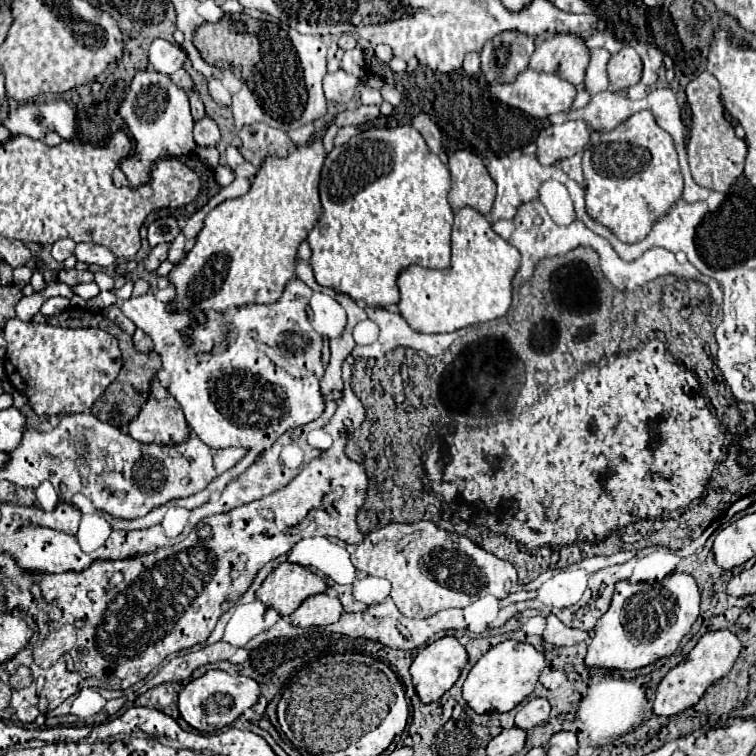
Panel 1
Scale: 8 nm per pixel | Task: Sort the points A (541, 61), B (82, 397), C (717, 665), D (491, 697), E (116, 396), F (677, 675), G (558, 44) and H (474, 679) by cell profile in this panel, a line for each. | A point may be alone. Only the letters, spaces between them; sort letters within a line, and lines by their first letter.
A G
B
C F
D H
E

